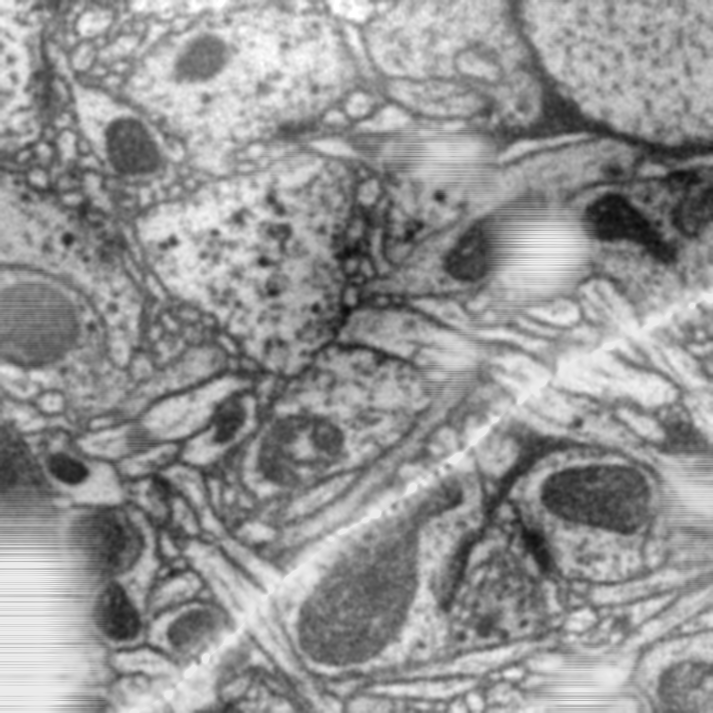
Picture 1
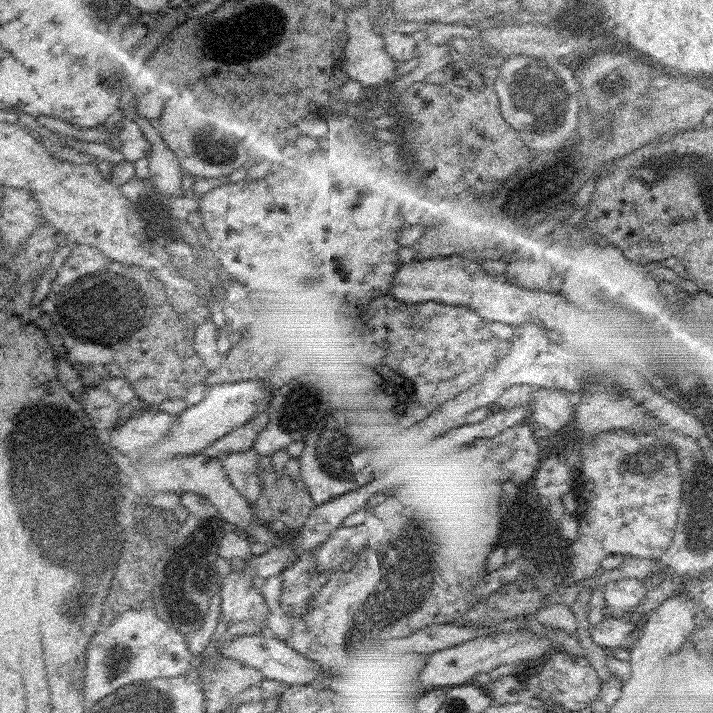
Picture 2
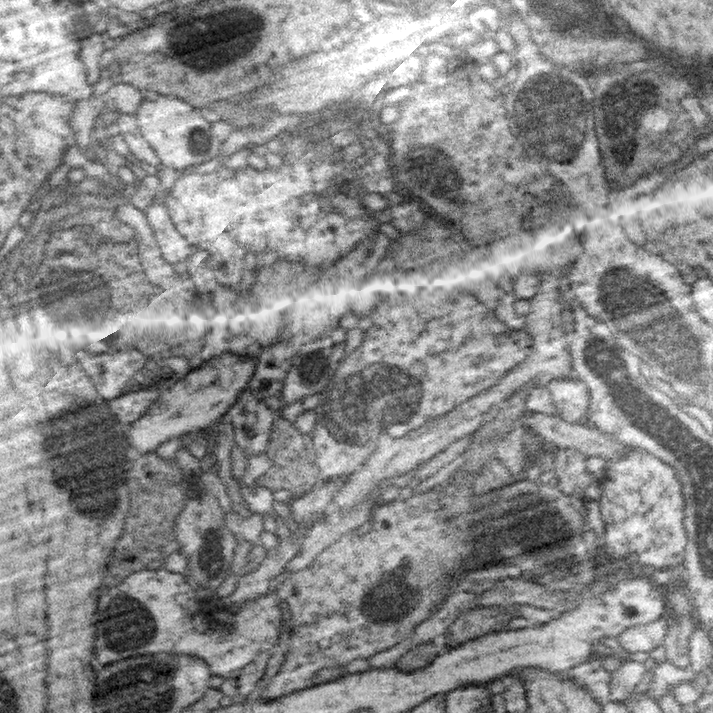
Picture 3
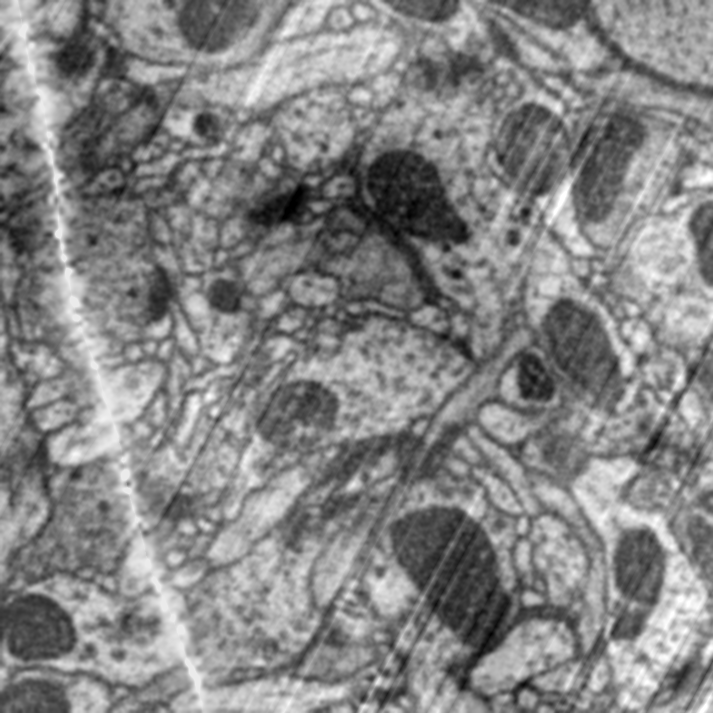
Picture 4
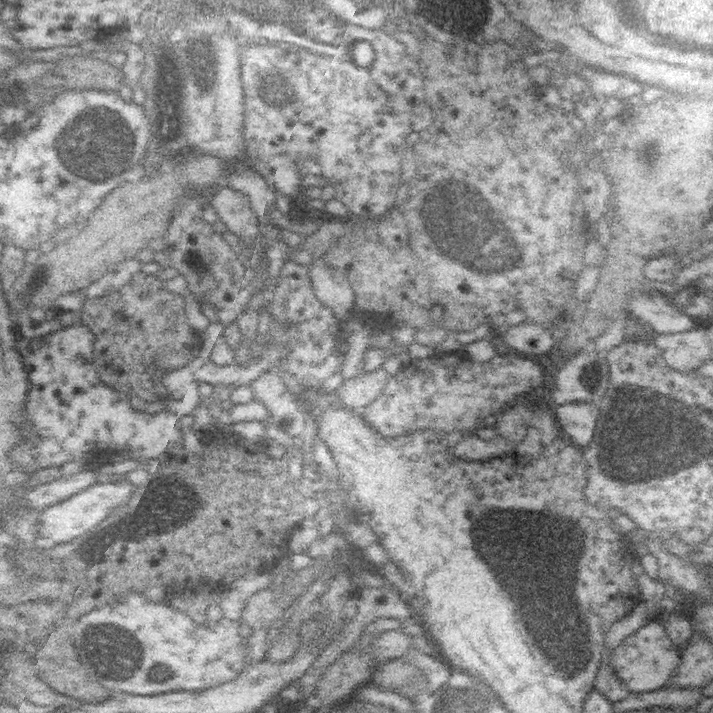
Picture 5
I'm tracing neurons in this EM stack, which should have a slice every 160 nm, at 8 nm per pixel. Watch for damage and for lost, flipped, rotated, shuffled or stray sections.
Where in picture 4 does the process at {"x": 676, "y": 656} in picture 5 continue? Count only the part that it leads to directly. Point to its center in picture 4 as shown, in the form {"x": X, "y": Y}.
{"x": 537, "y": 644}

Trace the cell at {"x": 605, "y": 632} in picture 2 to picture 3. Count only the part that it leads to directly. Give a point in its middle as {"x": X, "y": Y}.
{"x": 642, "y": 638}

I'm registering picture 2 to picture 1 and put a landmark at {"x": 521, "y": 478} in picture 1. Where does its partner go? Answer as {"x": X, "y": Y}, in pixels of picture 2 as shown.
{"x": 568, "y": 446}

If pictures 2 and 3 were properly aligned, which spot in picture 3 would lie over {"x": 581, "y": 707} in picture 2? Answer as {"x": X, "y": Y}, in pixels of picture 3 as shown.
{"x": 593, "y": 707}

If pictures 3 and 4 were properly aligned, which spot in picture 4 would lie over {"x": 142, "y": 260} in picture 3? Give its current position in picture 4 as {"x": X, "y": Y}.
{"x": 130, "y": 227}

